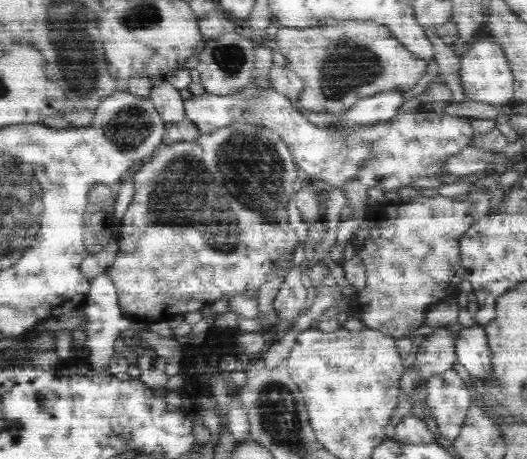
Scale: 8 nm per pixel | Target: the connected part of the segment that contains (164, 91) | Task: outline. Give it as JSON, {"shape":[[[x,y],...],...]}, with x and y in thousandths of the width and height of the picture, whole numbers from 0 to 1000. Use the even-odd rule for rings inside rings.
{"shape":[[[311,168],[306,181],[288,187],[283,214],[317,270],[353,257],[349,240],[353,218],[343,209],[340,194],[328,190]]]}

